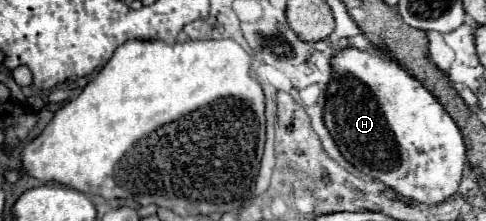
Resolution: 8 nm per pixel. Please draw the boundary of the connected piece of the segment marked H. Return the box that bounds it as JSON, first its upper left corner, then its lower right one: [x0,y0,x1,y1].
[324,47,466,205]

